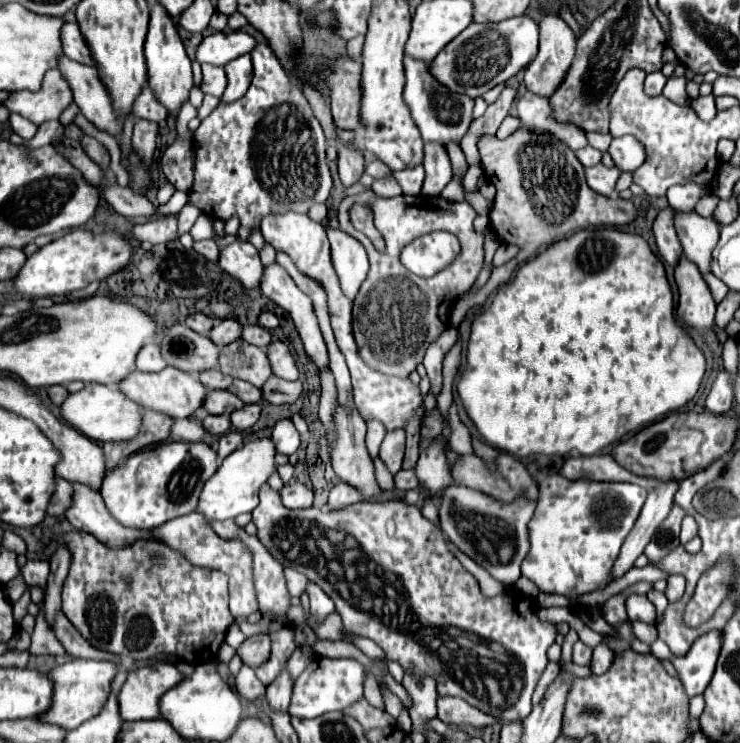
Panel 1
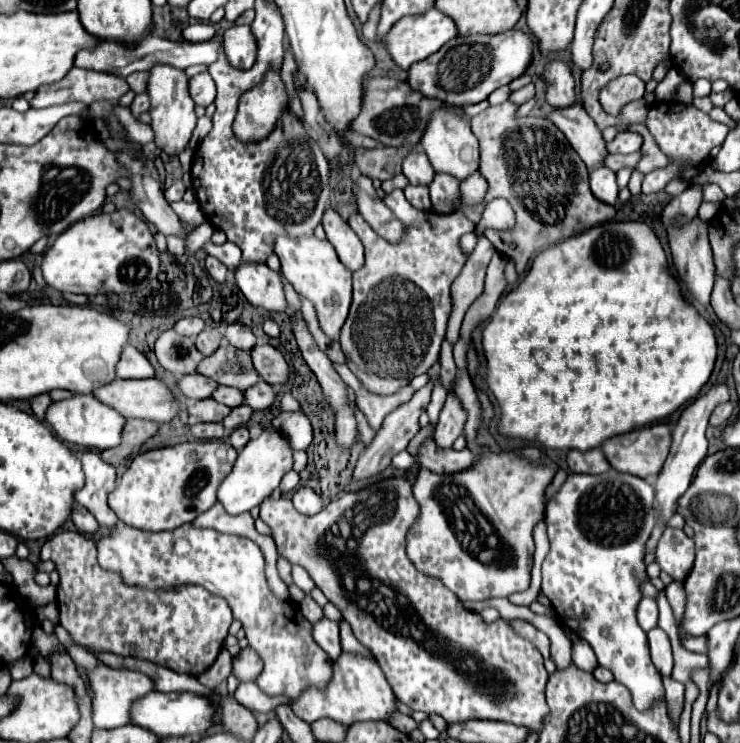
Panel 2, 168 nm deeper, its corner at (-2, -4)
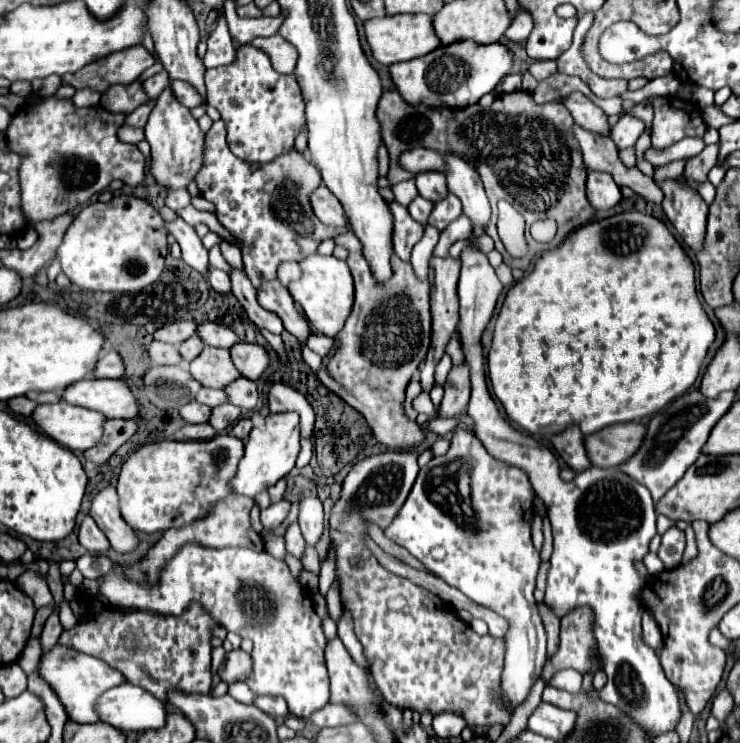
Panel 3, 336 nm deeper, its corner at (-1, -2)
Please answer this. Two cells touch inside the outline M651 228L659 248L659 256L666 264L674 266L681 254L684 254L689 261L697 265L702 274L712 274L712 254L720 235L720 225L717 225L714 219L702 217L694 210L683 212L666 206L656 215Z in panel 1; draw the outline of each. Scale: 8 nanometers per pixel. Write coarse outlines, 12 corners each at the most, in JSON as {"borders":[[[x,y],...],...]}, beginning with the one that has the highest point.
{"borders":[[[664,207],[652,222],[659,256],[677,264],[682,245],[676,209]],[[694,210],[676,211],[682,254],[712,274],[720,225]]]}

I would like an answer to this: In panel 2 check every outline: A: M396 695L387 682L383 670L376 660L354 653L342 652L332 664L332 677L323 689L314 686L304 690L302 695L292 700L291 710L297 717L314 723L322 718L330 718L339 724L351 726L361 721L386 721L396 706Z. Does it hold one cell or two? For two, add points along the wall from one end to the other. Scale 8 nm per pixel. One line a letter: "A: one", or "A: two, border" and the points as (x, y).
A: one

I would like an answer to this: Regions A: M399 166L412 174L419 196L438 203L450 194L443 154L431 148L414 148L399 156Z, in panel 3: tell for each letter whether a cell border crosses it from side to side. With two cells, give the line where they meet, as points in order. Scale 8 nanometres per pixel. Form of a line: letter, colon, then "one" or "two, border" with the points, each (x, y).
A: two, border (443, 173), (437, 170), (427, 170), (412, 176)

